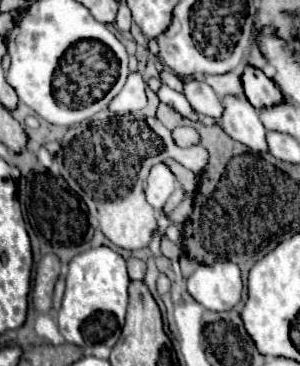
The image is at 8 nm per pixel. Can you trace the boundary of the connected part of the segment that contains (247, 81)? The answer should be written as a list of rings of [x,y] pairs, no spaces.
[[[248,64],[244,66],[242,88],[244,88],[248,102],[254,108],[274,106],[276,102],[282,102],[282,94],[280,94],[280,90],[276,90],[276,84],[262,70],[248,66]]]

